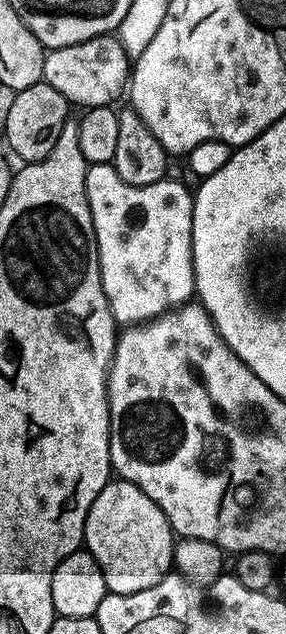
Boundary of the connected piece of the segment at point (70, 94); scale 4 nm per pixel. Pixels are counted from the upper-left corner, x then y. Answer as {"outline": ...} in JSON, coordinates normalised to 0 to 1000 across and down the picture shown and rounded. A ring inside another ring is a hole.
{"outline":[[[371,54],[304,60],[304,66],[168,77],[143,117],[154,131],[192,136],[245,166],[287,164],[297,174],[364,170],[392,166],[420,145],[427,150],[441,144],[458,120],[458,90],[430,79],[406,55]]]}

